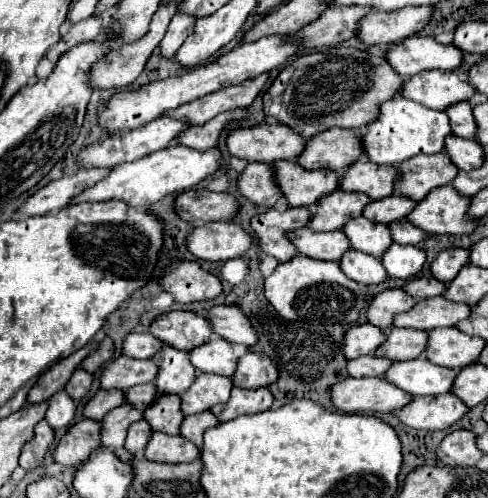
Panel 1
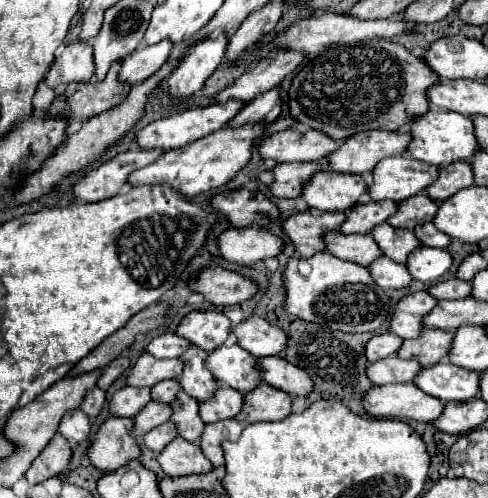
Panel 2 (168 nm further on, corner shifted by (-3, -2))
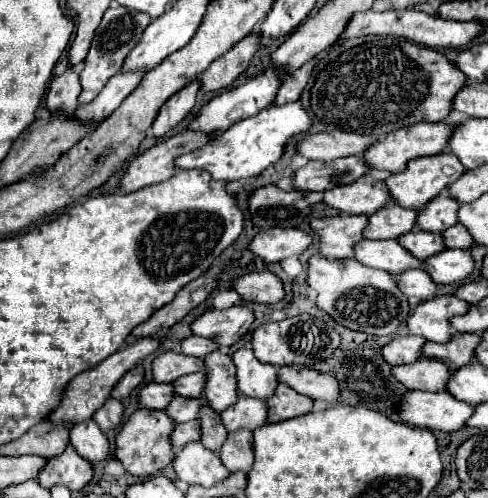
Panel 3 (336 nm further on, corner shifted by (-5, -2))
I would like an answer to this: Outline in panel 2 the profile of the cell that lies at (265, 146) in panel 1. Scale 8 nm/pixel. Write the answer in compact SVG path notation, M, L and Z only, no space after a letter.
M285 129L263 137L259 145L261 159L271 159L275 163L295 163L295 161L319 161L337 149L337 141L325 137L325 133L307 129Z

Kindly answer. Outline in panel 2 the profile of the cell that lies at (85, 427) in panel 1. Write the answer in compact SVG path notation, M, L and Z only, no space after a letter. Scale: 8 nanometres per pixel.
M109 417L103 421L85 453L93 467L107 473L125 465L125 461L139 457L139 445L129 435L131 425L131 419L121 417Z

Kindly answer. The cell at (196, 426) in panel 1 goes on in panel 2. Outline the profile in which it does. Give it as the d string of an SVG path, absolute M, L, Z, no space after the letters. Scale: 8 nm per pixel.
M227 419L227 421L215 421L215 423L205 423L205 429L201 433L199 439L199 447L203 449L205 457L217 467L223 465L223 453L221 453L221 441L231 439L235 441L243 431L243 425L235 419Z

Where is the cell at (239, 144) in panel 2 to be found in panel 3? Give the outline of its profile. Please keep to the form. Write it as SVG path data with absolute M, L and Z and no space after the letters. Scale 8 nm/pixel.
M301 101L285 103L285 105L271 105L257 113L255 117L243 119L229 127L225 133L211 137L211 141L203 149L195 149L177 159L179 169L205 169L217 181L239 181L243 177L259 175L271 163L279 161L285 153L289 139L307 133L311 129L311 117L303 109Z

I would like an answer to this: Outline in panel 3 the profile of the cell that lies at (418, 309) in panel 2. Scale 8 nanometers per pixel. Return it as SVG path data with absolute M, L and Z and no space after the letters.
M455 295L433 297L431 301L421 303L413 315L409 317L407 325L413 335L423 335L435 343L447 343L455 335L451 327L451 317L465 315L471 305L461 301Z

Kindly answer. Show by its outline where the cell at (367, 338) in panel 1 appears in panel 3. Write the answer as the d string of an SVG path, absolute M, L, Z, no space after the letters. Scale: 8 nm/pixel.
M409 335L409 337L397 337L393 339L387 347L383 347L383 357L391 365L403 365L403 363L413 363L421 359L421 347L425 345L425 337L419 335Z

